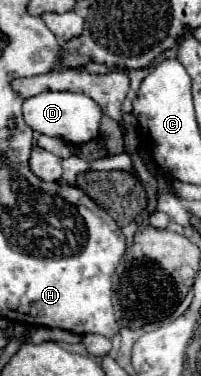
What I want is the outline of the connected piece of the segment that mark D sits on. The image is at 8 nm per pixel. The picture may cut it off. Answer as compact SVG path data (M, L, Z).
M42 92L40 96L32 96L24 100L22 114L24 114L24 122L32 130L54 138L60 136L70 144L84 144L96 138L102 120L100 106L82 92Z

